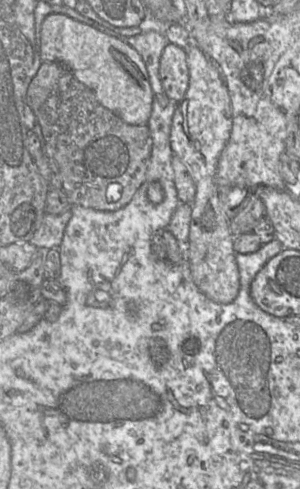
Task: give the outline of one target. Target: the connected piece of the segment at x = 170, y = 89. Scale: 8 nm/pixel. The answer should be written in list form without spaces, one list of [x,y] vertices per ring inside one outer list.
[[[171,43],[164,48],[159,63],[159,76],[168,98],[181,102],[189,86],[187,54],[182,48]]]

